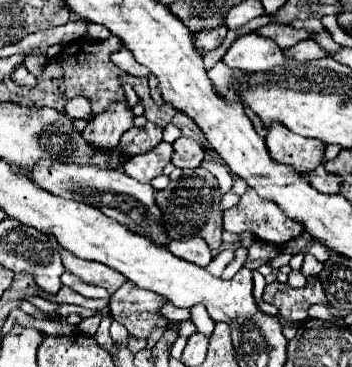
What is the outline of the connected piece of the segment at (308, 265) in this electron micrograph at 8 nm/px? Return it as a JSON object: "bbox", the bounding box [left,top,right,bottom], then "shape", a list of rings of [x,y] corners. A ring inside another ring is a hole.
{"bbox":[300,254,323,276],"shape":[[[307,254],[304,257],[302,267],[300,268],[301,273],[305,276],[317,276],[323,269],[323,263],[319,262],[311,254]]]}

